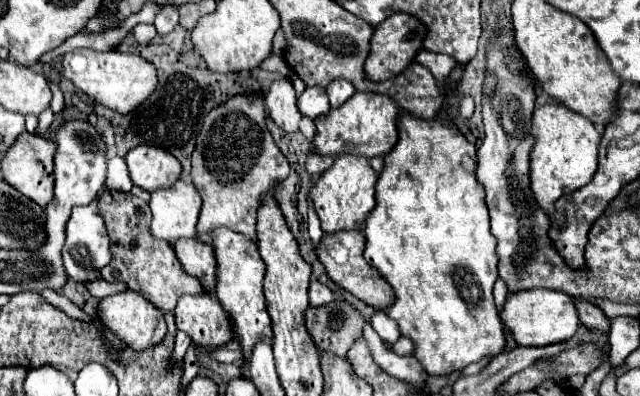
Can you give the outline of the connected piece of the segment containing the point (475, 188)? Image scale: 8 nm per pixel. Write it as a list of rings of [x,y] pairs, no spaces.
[[[402,111],[398,117],[398,141],[394,149],[384,157],[384,171],[378,175],[376,181],[376,207],[366,217],[366,261],[376,267],[382,277],[388,279],[388,283],[394,287],[396,301],[386,309],[386,313],[398,321],[400,333],[404,337],[414,339],[416,343],[416,359],[422,363],[424,371],[428,375],[450,375],[452,371],[460,371],[470,363],[476,363],[480,359],[492,359],[494,355],[502,353],[506,347],[506,335],[502,331],[502,321],[498,317],[498,309],[494,305],[492,287],[498,279],[498,255],[496,255],[496,237],[490,233],[490,219],[488,219],[488,207],[484,199],[484,189],[476,179],[476,147],[466,141],[466,137],[458,131],[458,127],[450,119],[438,119],[438,113],[434,119],[426,121],[422,117],[414,117],[408,111]]]

